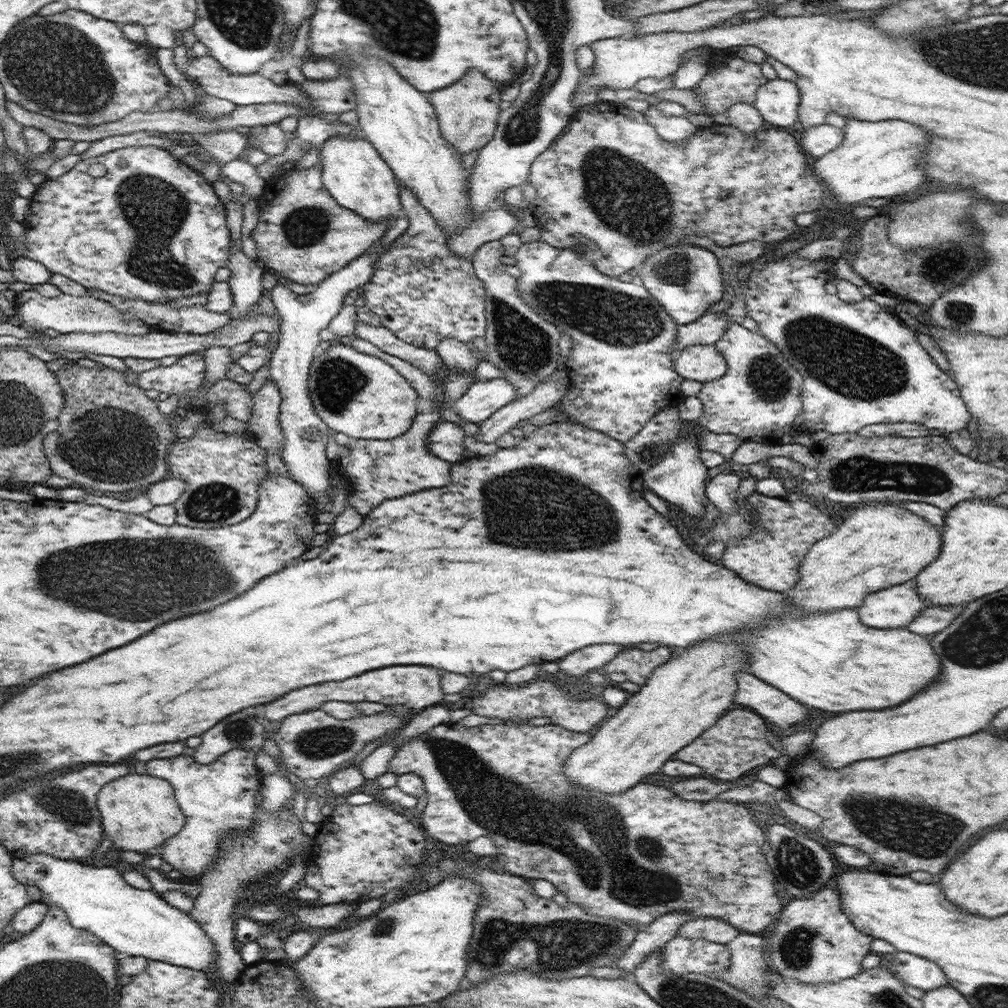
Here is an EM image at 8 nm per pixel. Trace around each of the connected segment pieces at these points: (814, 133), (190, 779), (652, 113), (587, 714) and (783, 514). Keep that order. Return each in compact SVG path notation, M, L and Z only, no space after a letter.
M824 123L805 128L799 144L811 159L817 159L840 146L842 139L844 139L844 131L840 126Z
M234 748L208 764L196 762L192 754L172 758L156 758L146 763L152 776L166 778L174 786L176 803L186 816L186 826L176 838L170 838L162 848L163 861L181 872L182 876L202 875L214 865L220 841L234 831L244 833L256 819L255 794L261 789L262 774L256 767L256 750Z
M650 106L645 116L652 126L656 128L658 134L668 142L680 144L680 142L692 138L694 132L698 130L698 128L684 116L661 116L656 106Z
M539 678L527 686L510 688L507 683L496 683L488 690L472 700L472 712L486 718L499 718L504 722L524 722L534 717L548 716L552 724L560 725L574 732L588 732L595 724L600 724L607 712L608 706L600 697L587 699L572 699L566 692L568 688L554 686L545 678Z
M754 492L746 504L757 510L757 526L749 536L726 543L722 565L759 588L780 594L791 590L798 581L798 567L810 548L833 534L837 526L818 507L800 499L788 501Z

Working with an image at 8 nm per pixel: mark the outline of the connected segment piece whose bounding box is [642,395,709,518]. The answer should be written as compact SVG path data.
M695 395L685 397L684 402L680 402L677 408L678 415L684 421L684 430L678 434L678 442L676 446L672 446L672 452L666 454L660 464L652 466L643 473L643 485L663 500L668 500L670 504L681 508L688 516L702 518L706 512L706 504L709 503L704 483L708 478L708 468L700 459L700 448L698 448L700 432L696 430L700 415L702 415L703 404L700 397Z

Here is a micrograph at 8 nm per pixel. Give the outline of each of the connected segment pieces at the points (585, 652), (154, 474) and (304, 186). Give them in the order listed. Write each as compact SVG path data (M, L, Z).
M608 643L592 644L586 648L579 648L559 661L560 671L568 676L580 678L590 671L604 667L617 656L623 647L622 644Z
M77 362L64 370L56 370L65 403L58 418L58 428L44 438L43 449L52 472L80 484L85 489L94 488L103 492L126 492L138 486L149 487L160 482L169 473L169 447L176 441L173 422L148 398L146 389L138 386L138 373L127 368L122 373L112 368L86 368Z
M320 162L308 169L298 167L280 175L282 176L278 179L268 180L263 194L256 198L259 220L252 232L252 238L255 241L257 257L264 260L267 270L276 272L287 280L304 285L320 283L366 253L392 226L390 220L368 222L360 214L340 206L324 187Z

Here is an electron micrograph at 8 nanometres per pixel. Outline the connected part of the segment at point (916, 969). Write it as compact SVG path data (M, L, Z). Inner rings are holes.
M897 951L890 959L889 968L905 985L928 991L946 986L946 974L935 962L917 954Z

